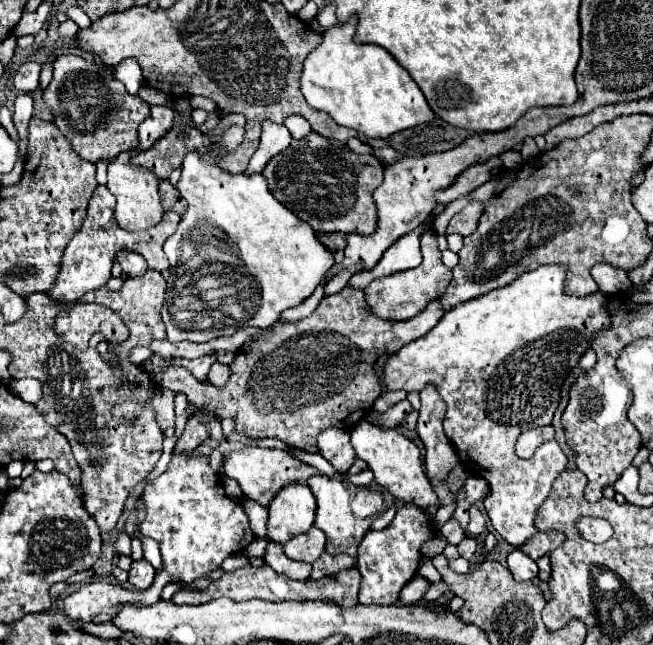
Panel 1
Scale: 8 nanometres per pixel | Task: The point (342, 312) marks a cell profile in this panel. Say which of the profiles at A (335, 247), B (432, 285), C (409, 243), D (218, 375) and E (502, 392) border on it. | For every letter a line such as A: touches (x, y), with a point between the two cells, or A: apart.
A: apart
B: touches (394, 320)
C: touches (355, 287)
D: touches (226, 381)
E: touches (421, 336)

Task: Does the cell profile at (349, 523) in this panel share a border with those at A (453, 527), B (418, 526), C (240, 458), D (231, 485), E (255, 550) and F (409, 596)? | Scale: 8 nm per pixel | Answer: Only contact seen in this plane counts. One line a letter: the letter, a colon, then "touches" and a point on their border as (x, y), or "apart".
A: apart
B: touches (360, 542)
C: touches (312, 476)
D: apart
E: apart
F: apart

